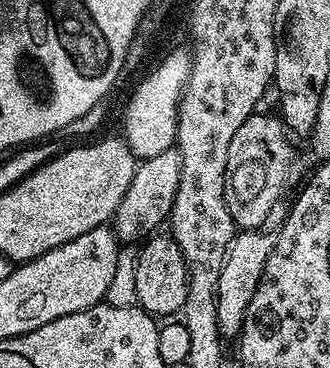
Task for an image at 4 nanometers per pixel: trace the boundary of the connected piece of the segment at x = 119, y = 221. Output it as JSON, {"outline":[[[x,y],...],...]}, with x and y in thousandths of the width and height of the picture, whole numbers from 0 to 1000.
{"outline":[[[533,402],[494,410],[467,427],[442,427],[418,446],[409,486],[397,492],[397,508],[385,508],[385,530],[373,530],[373,552],[361,552],[336,603],[370,658],[415,655],[509,603],[512,576],[530,552],[530,519],[542,508],[545,473],[548,427],[536,418]]]}

